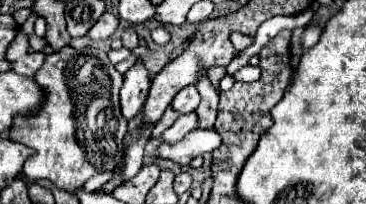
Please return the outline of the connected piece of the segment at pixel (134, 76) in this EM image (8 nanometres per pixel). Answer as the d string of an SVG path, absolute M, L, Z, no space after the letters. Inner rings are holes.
M137 62L135 66L131 66L125 72L125 82L121 88L121 112L127 122L135 114L141 112L147 92L149 92L149 86L151 86L151 80L149 80L149 74L141 62Z

